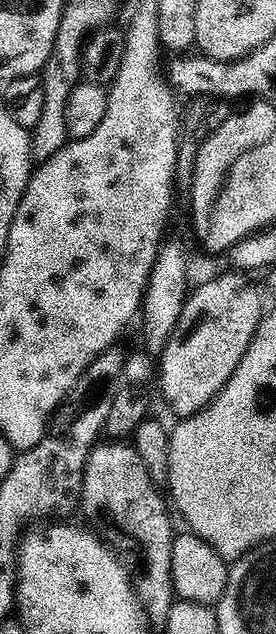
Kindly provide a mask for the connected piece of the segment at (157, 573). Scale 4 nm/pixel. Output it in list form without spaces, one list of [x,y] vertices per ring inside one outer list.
[[[106,442],[100,443],[91,451],[91,456],[87,459],[87,469],[83,471],[83,483],[81,485],[81,493],[83,492],[83,500],[91,508],[96,508],[99,512],[104,512],[121,531],[127,536],[132,536],[137,543],[143,547],[143,560],[147,563],[147,577],[144,578],[143,584],[141,580],[141,596],[145,601],[146,607],[149,609],[150,615],[155,618],[166,617],[167,613],[171,611],[171,605],[173,603],[173,589],[171,587],[171,571],[173,570],[173,546],[175,545],[175,537],[177,535],[177,529],[175,529],[175,524],[171,521],[172,509],[169,507],[168,501],[165,499],[163,501],[163,496],[159,493],[159,488],[155,483],[157,483],[156,477],[149,471],[147,464],[141,462],[141,454],[134,448],[130,443],[127,442],[115,442],[119,444],[106,444]]]

